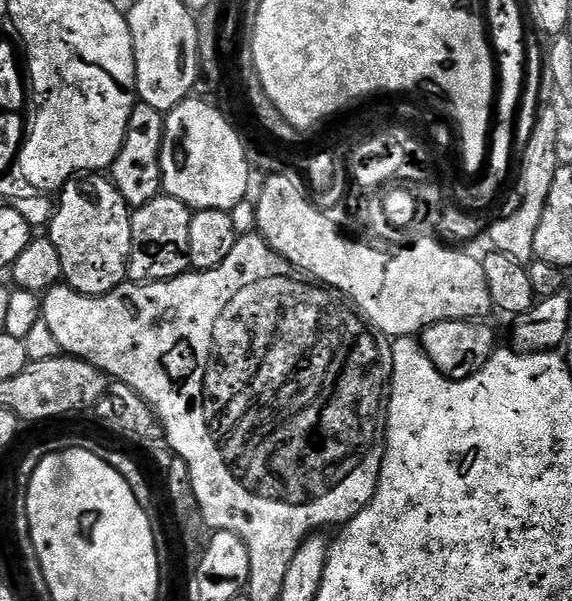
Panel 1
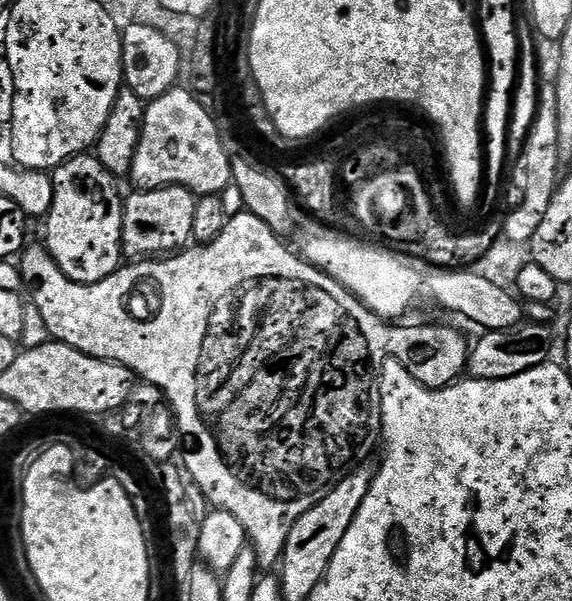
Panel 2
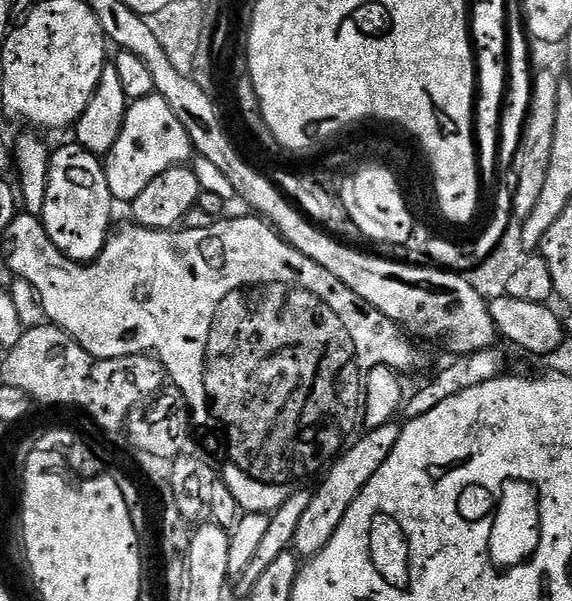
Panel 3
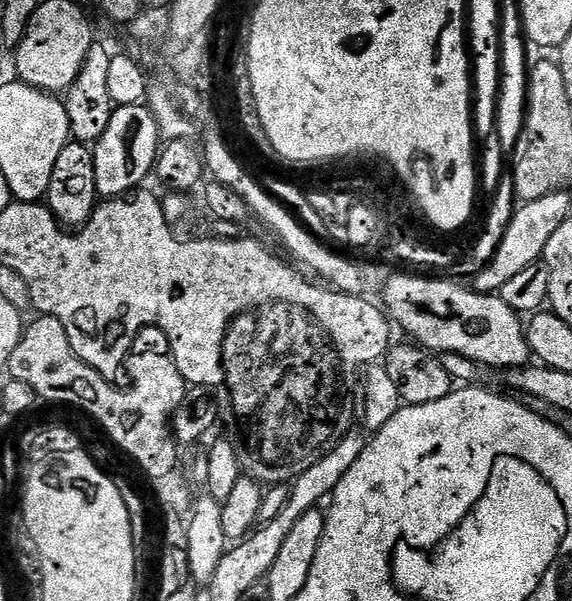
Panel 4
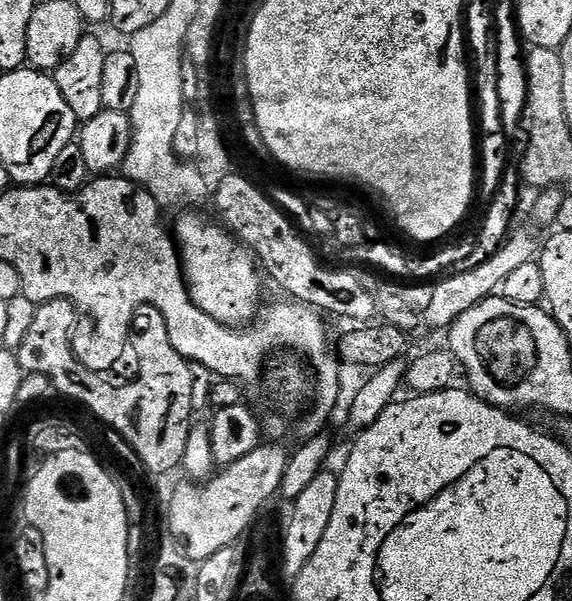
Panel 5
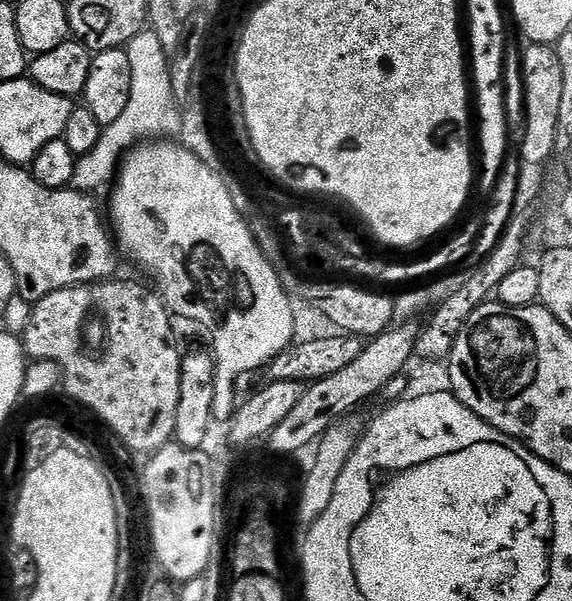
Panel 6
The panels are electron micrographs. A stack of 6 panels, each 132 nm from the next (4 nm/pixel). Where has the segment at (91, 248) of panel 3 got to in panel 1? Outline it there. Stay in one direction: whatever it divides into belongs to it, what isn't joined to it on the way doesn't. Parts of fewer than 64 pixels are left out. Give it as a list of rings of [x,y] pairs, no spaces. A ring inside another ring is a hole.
[[[81,174],[68,181],[58,193],[58,203],[55,205],[52,218],[50,221],[50,239],[57,248],[58,257],[61,258],[61,270],[63,279],[66,281],[67,287],[73,288],[75,292],[79,292],[82,296],[101,296],[110,290],[114,290],[119,284],[125,283],[128,274],[128,259],[130,258],[130,250],[132,249],[132,212],[130,206],[122,198],[122,194],[112,185],[111,179],[104,174]]]

